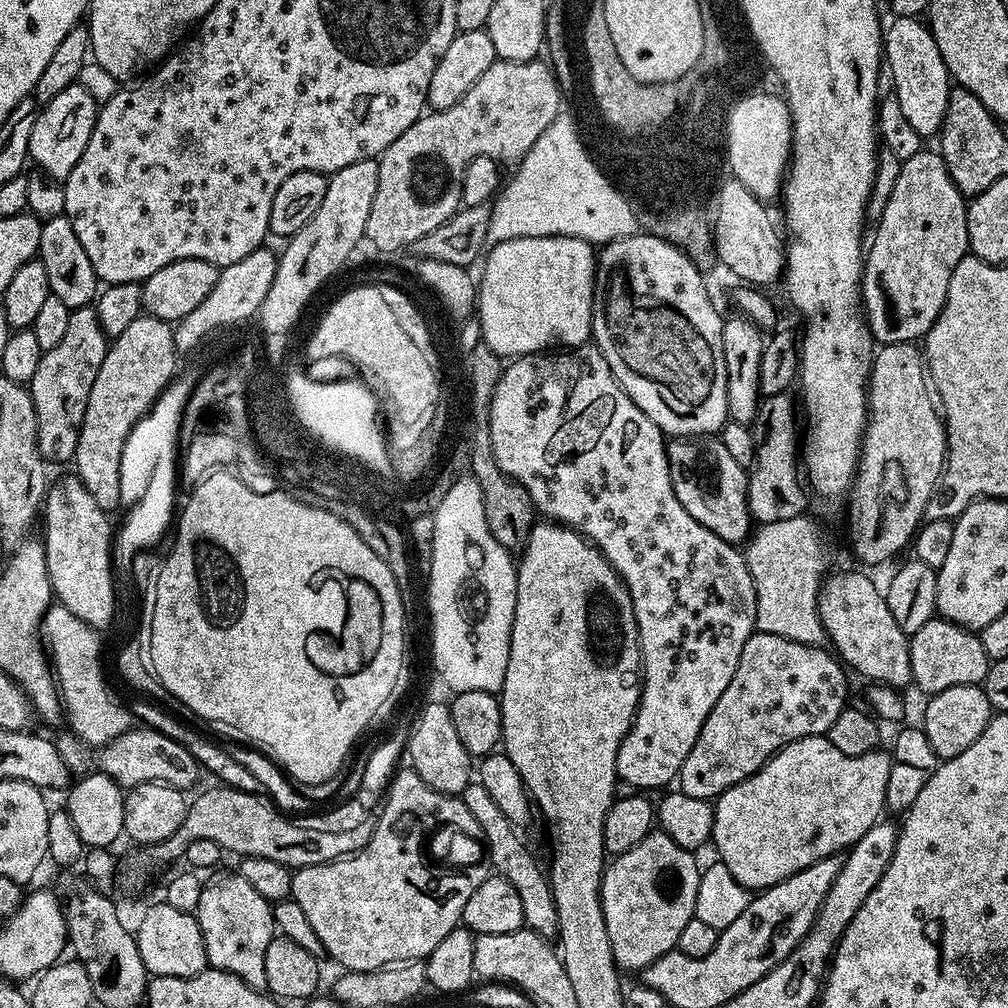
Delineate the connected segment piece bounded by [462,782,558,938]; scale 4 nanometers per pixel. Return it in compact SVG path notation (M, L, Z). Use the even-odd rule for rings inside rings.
M470 782L464 787L462 799L466 810L474 814L478 826L482 826L484 846L488 850L488 863L494 869L495 875L509 880L518 894L518 902L522 906L524 927L539 936L552 938L557 935L558 914L552 886L548 883L545 869L540 869L536 856L524 845L524 840L519 836L517 825L498 808L497 802L491 798L489 791L479 782Z

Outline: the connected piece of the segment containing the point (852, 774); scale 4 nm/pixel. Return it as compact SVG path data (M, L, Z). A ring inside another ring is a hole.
M827 735L807 736L798 742L790 742L781 752L773 754L753 776L730 786L730 790L726 790L721 796L716 797L714 801L716 813L714 814L711 843L716 844L716 852L720 855L717 856L719 863L724 864L726 870L730 870L730 874L734 874L734 878L742 886L746 886L749 890L763 890L790 878L790 874L798 874L798 870L806 870L810 866L814 866L814 862L818 862L822 858L847 853L852 844L858 842L858 838L862 838L862 834L866 834L866 830L870 830L870 826L878 823L881 819L880 812L885 811L886 782L890 782L891 765L892 757L887 751L873 750L851 756L842 753L837 746L832 745Z

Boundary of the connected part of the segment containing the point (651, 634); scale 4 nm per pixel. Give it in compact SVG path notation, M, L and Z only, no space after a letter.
M581 346L571 350L534 352L530 356L515 357L509 364L512 365L509 368L507 365L501 371L488 411L488 429L494 458L502 471L508 476L513 476L526 490L526 494L530 494L532 507L541 517L559 522L565 528L573 528L586 537L612 563L614 570L623 578L626 590L630 590L640 639L642 683L636 717L632 720L626 738L622 738L622 746L618 746L616 775L623 783L625 780L632 790L664 787L667 789L669 787L667 784L671 780L673 783L679 777L682 762L686 762L686 754L690 754L694 742L698 742L698 730L702 730L702 722L706 722L710 710L714 710L714 702L718 702L726 686L730 686L730 678L734 678L734 670L738 670L738 662L742 658L742 646L746 646L753 632L757 631L754 582L751 581L743 551L737 545L728 544L722 538L718 538L718 534L706 530L694 518L690 518L690 514L686 514L686 506L682 506L682 502L678 502L678 494L674 494L665 433L660 431L660 427L654 421L646 418L646 414L642 414L642 410L638 410L636 403L625 394L599 348Z

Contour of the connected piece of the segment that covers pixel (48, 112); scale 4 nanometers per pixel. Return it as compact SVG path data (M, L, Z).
M79 82L66 86L62 94L50 98L48 104L37 111L34 130L30 133L30 150L28 155L31 163L45 176L57 182L63 182L78 166L78 158L86 150L86 142L90 142L90 134L94 130L98 102L90 98L90 90L86 90Z

